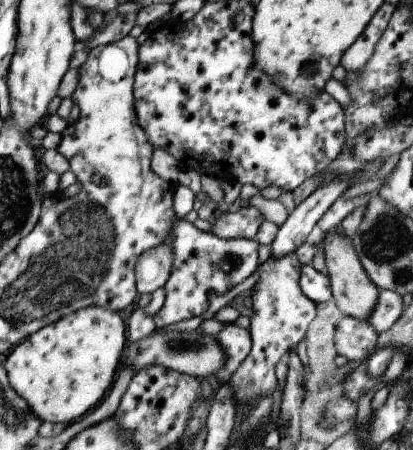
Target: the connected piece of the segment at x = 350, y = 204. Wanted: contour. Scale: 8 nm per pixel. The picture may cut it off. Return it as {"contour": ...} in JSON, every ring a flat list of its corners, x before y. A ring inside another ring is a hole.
{"contour":[[368,194,357,196,351,200,344,200,343,196,336,199,332,205,326,209,322,217,313,225,309,236,305,239,310,245,315,245,323,238,323,233,338,227,341,221,356,206,364,206,369,198]]}

